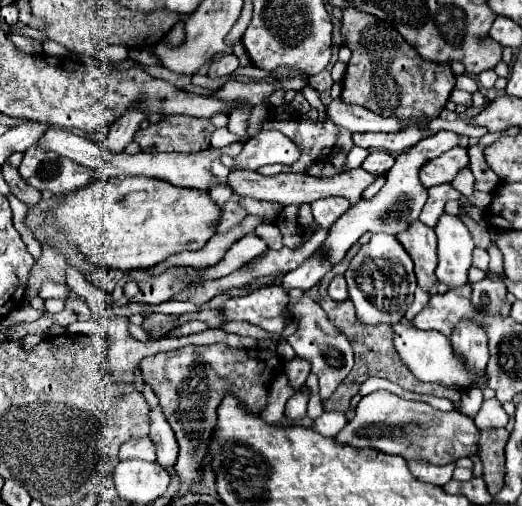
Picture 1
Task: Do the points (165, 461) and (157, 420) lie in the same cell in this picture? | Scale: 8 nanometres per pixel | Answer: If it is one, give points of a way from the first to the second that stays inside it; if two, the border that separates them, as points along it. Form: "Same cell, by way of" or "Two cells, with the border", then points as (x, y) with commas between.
Same cell, by way of (167, 454)

